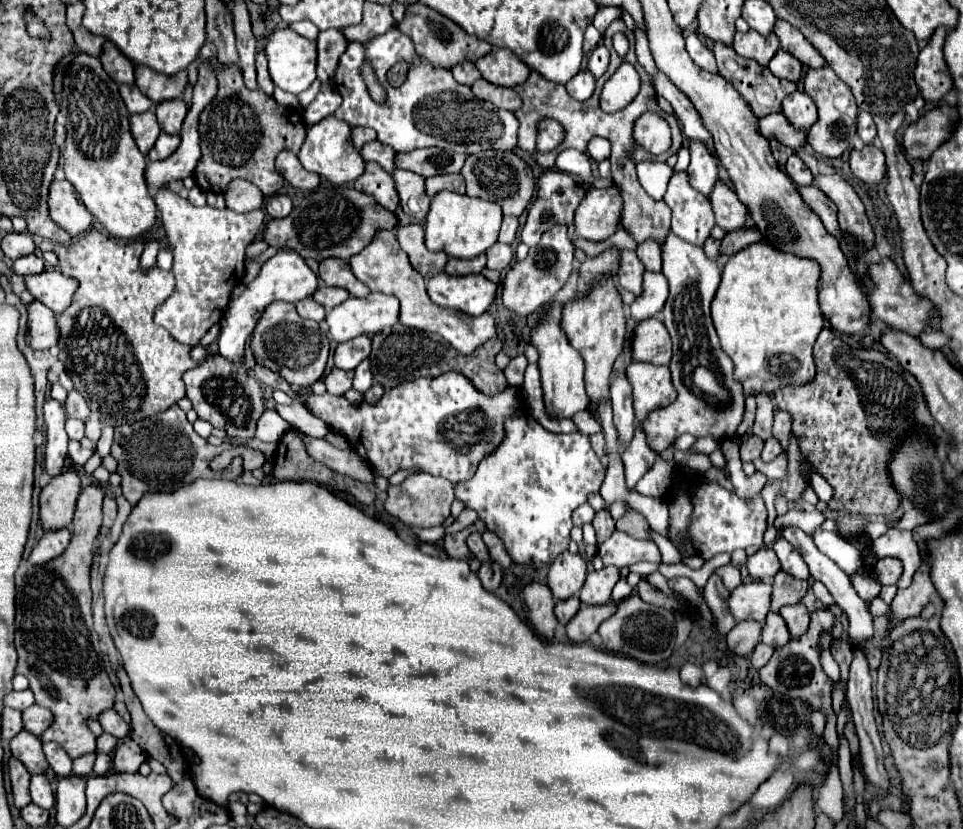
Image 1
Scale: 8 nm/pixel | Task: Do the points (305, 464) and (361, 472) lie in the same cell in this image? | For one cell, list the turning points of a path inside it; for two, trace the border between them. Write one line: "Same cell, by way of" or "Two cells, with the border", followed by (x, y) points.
Two cells, with the border (303, 435), (302, 438), (307, 446), (307, 451), (313, 459), (341, 475), (349, 476), (361, 483), (375, 484)

